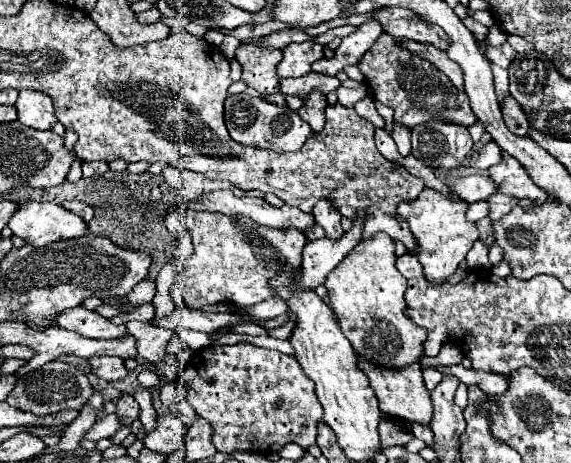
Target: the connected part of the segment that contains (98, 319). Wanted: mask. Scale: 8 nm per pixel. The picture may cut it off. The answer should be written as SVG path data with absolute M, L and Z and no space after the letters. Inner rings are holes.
M83 306L71 308L69 312L63 312L53 320L53 326L61 326L65 330L77 332L85 338L97 338L97 340L109 340L109 338L121 338L127 334L125 326L115 326L97 312L91 312Z

